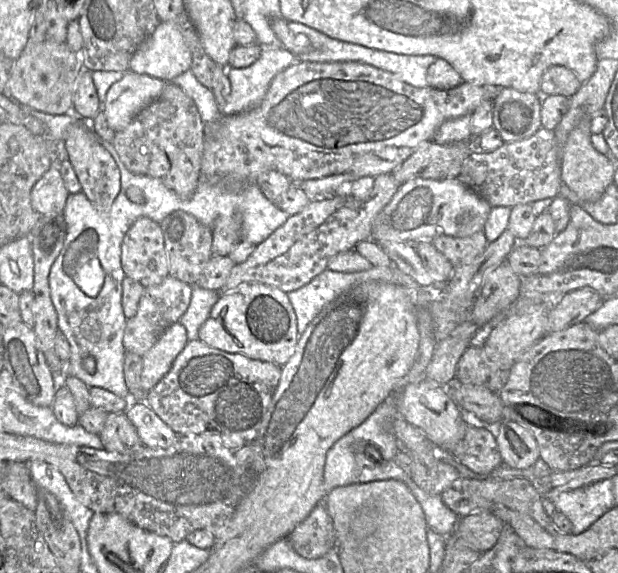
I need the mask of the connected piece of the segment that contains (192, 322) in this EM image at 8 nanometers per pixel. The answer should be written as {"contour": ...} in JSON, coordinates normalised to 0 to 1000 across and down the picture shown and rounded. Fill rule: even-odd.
{"contour":[[[311,497],[309,527],[303,543],[290,558],[303,578],[307,593],[322,593],[320,578],[338,553],[343,536],[351,527],[358,513],[356,508],[330,504],[324,499]]]}

